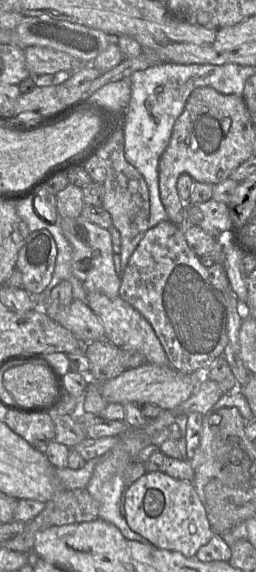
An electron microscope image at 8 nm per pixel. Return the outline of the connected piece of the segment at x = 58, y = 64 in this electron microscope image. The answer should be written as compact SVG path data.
M30 46L24 49L31 75L53 74L58 71L75 72L82 64L70 55L49 48Z

